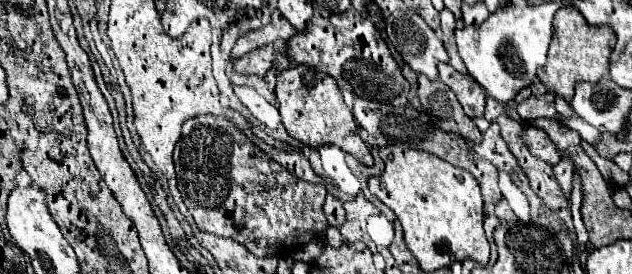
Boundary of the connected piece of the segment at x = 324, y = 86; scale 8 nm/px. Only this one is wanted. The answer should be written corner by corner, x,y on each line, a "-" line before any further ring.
294,64
288,70
282,70
278,74
276,98
278,98
282,124
286,126
292,138
312,148
318,148
322,144
338,146
340,150
352,154
358,162
372,166
372,154
362,142
362,138
358,136
358,124
352,116
352,110
344,104
342,94
330,74
310,68
310,66

